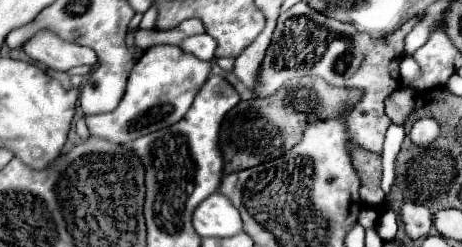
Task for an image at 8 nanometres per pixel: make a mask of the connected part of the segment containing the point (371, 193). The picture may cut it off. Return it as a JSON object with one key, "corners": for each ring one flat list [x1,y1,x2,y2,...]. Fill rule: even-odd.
{"corners":[[357,151,353,157,353,167,361,179,361,199,371,207,383,203,383,189,381,189,381,155]]}

